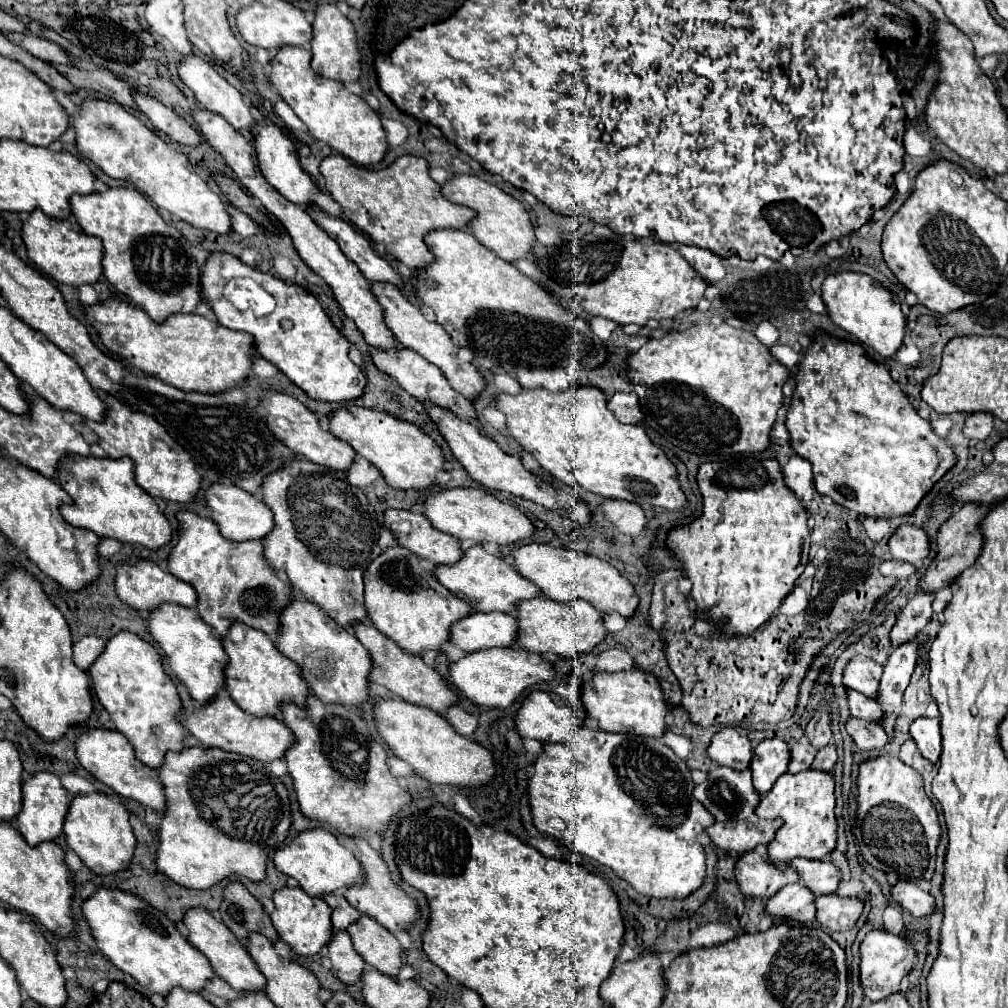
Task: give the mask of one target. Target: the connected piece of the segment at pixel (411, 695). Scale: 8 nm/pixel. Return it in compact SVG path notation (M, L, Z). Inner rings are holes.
M354 622L352 624L354 636L366 646L372 658L372 670L370 670L370 680L376 684L386 686L392 694L400 696L406 702L412 702L416 706L426 706L432 708L434 712L446 710L448 706L456 704L456 694L450 690L450 686L438 676L434 668L430 668L420 656L414 656L406 650L402 650L394 640L390 640L386 634L378 632L370 622Z

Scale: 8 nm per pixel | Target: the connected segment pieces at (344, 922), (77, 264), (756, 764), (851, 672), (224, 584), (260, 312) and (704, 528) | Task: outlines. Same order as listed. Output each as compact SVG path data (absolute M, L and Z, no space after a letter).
M330 892L322 898L332 908L332 926L334 926L334 930L346 930L348 924L352 924L360 916L360 912L352 904L348 904L344 900L344 896L338 894L338 892Z
M42 210L30 212L30 216L22 224L22 240L26 244L28 258L50 278L54 278L60 284L68 286L82 286L82 284L94 284L98 276L102 274L102 242L100 238L94 238L86 234L74 220L54 220L46 216Z
M766 738L754 748L754 756L750 762L752 784L758 794L766 794L778 776L786 772L786 764L790 756L790 748L780 738Z
M860 654L850 658L850 662L844 668L844 684L872 698L876 698L880 676L882 676L882 666Z
M180 510L178 520L178 544L168 556L168 570L194 586L198 594L198 614L214 628L218 636L224 636L234 620L254 626L268 636L276 638L278 614L288 604L292 592L290 586L266 566L262 542L230 542L210 518L202 518L194 512Z
M212 252L200 270L200 294L202 300L212 306L222 326L252 334L254 348L258 348L256 350L258 356L272 362L310 398L324 400L324 402L348 402L362 396L366 378L364 372L348 358L348 350L350 350L348 340L340 336L340 332L332 326L332 322L324 314L318 298L310 294L306 288L284 282L272 274L262 274L228 252Z
M732 456L722 462L706 462L700 466L696 482L704 498L702 514L686 526L682 524L672 528L668 532L666 546L672 558L682 564L684 576L692 582L688 596L696 604L694 614L708 620L722 634L752 634L770 620L808 564L808 514L784 484L782 470L776 460Z

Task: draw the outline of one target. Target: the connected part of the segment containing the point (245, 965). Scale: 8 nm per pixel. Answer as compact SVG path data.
M196 906L196 908L190 908L186 914L184 914L184 924L188 928L188 942L192 946L196 946L210 962L212 970L224 978L236 992L248 992L248 990L262 990L266 986L264 982L264 976L260 974L260 970L256 968L254 960L250 958L250 954L246 952L246 948L240 944L240 940L220 922L216 920L206 908L202 906Z

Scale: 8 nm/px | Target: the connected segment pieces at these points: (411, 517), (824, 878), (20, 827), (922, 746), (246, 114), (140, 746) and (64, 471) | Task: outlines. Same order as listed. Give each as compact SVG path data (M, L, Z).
M386 510L384 526L394 534L398 546L408 548L420 558L432 564L454 564L462 558L460 540L444 534L426 520L424 514L412 514L406 510Z
M792 860L790 862L798 876L800 884L806 886L814 896L834 894L840 882L840 872L832 866L830 860Z
M38 772L22 784L22 810L14 818L14 826L30 846L38 846L40 842L54 840L62 832L68 806L70 806L70 796L62 788L58 776L50 772Z
M916 718L910 724L910 736L916 740L918 750L922 752L924 758L930 762L936 762L940 758L940 726L938 718Z
M196 54L180 56L180 58L178 58L178 76L180 76L180 80L194 92L196 100L198 100L204 108L208 108L208 110L212 110L212 112L216 112L216 114L220 114L220 116L224 116L236 130L242 130L242 128L250 130L250 126L254 124L254 116L252 116L248 104L242 100L242 94L240 94L234 86L230 86L230 84L214 70L214 66L212 66L210 62L206 62L204 58L200 58L200 56L196 56Z
M118 632L106 642L104 652L90 666L88 674L96 698L110 712L116 730L134 746L140 762L158 768L168 750L182 750L186 730L174 718L176 712L182 710L182 702L172 678L162 666L162 656L152 644L140 640L132 632Z
M66 454L58 466L58 482L70 494L72 504L60 504L60 514L72 526L88 528L100 538L108 536L128 544L140 544L144 548L160 548L170 536L172 528L166 516L134 480L134 464L130 458L96 458Z

